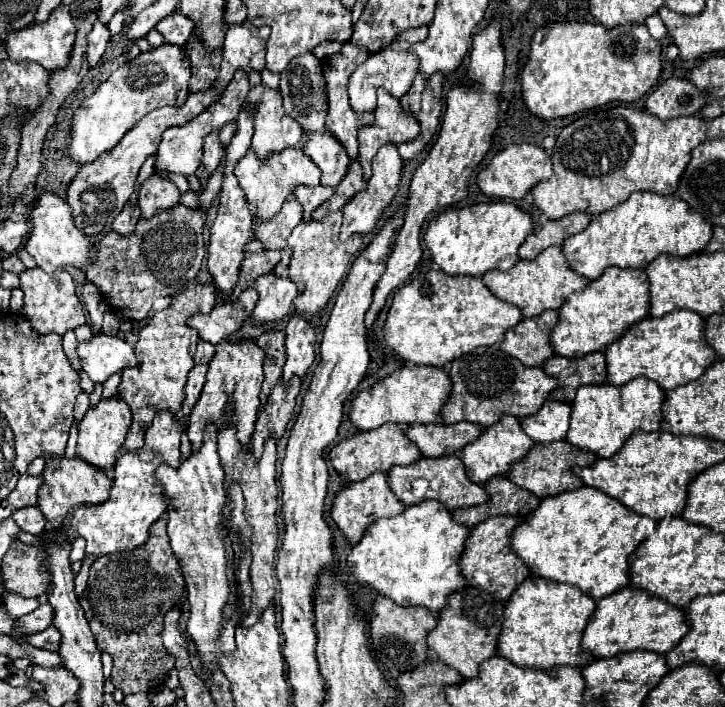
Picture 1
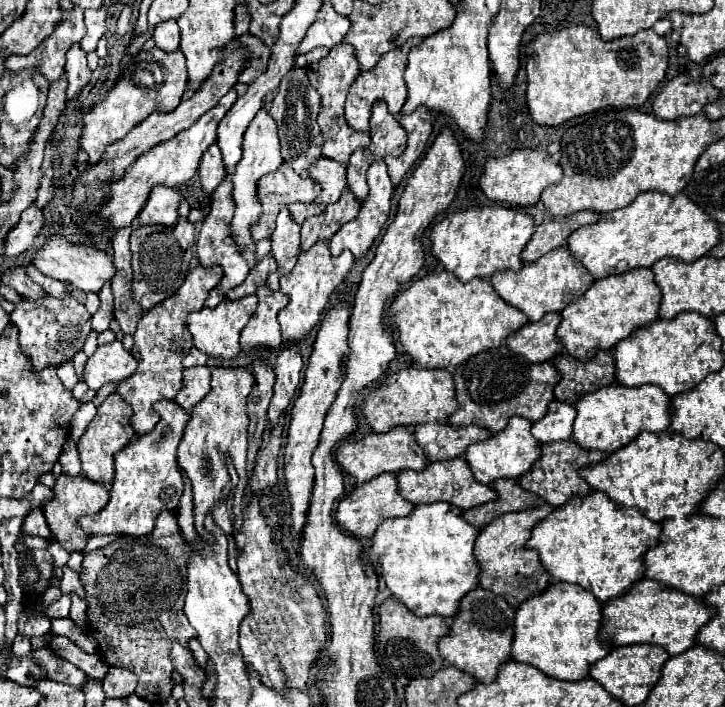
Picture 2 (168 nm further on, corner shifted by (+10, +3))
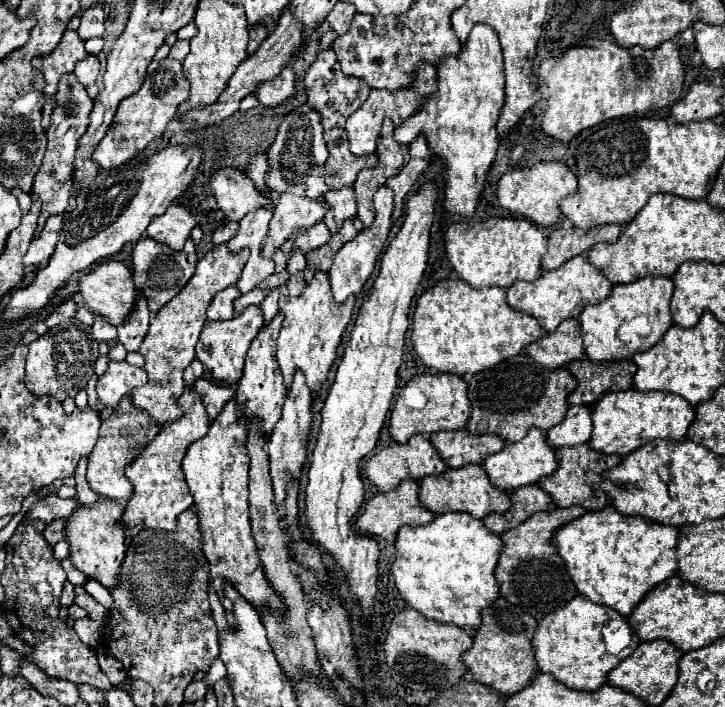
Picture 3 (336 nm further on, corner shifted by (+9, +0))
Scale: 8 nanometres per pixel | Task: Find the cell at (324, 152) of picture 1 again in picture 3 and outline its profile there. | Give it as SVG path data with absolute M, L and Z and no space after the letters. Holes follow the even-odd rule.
M341 188L341 190L329 190L323 200L331 208L331 212L325 214L325 224L329 226L331 234L335 234L345 218L357 216L357 204L353 198L353 188Z

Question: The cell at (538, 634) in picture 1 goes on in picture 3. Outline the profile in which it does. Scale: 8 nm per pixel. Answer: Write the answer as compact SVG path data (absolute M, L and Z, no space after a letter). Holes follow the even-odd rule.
M575 596L573 600L569 600L569 604L543 616L531 640L539 670L553 674L559 682L567 684L567 688L573 690L597 690L599 686L603 686L607 682L607 672L615 668L621 658L631 654L607 654L601 638L601 626L607 618L619 618L619 614L607 606L591 602L585 596Z

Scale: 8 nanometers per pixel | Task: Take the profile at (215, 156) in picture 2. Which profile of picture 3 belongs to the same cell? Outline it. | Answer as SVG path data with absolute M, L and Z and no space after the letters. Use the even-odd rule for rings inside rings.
M235 168L213 170L209 176L209 186L219 208L223 210L227 220L233 222L241 220L241 216L245 216L247 212L267 204L267 200L251 184L251 180Z

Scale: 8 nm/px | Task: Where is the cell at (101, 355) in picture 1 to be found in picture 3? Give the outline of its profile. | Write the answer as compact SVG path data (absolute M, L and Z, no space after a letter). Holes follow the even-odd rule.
M111 360L107 372L97 380L97 394L105 406L117 408L119 400L125 394L131 394L133 388L143 386L145 382L147 382L147 374L143 368L131 366L125 360L123 362Z

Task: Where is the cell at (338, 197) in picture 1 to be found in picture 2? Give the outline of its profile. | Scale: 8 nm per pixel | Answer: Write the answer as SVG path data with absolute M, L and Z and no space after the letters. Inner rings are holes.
M346 189L338 203L326 207L322 215L310 217L302 225L302 251L308 251L316 241L330 241L332 235L348 221L356 219L360 211L360 203Z

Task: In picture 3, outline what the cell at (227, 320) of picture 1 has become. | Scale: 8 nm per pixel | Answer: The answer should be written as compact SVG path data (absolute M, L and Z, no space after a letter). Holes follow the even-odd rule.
M255 304L245 308L241 314L235 314L233 320L215 320L215 322L207 320L205 328L201 330L201 340L197 342L197 360L203 362L203 366L213 374L213 378L225 380L229 384L237 382L243 372L243 362L249 344L263 326L263 322L265 320L261 316L261 308Z

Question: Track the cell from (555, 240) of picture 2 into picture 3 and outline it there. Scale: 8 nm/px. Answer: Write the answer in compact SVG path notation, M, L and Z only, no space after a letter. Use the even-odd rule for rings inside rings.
M601 224L601 228L555 228L547 238L547 252L541 258L543 270L555 270L565 260L585 254L597 242L615 242L621 234L617 224Z

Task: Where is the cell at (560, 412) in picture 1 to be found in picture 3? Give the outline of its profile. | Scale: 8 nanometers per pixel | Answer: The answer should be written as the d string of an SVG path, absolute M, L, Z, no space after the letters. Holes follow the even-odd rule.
M569 406L561 424L553 426L547 432L547 444L551 448L559 446L577 446L589 440L591 436L591 408L589 406Z

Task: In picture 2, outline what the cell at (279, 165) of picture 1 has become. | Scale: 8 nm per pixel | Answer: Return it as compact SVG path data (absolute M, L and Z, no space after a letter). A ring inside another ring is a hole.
M280 165L276 173L270 173L260 181L260 203L264 205L264 217L260 225L252 229L256 241L268 239L276 227L276 215L290 203L314 203L320 195L320 187L310 177L300 177L288 165Z

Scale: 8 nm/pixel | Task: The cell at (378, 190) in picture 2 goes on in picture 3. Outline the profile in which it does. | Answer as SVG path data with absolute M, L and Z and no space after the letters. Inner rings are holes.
M385 184L375 192L373 196L373 204L375 204L375 222L369 228L363 228L353 240L349 240L345 246L339 248L339 252L333 256L333 268L329 270L329 280L333 286L333 296L335 300L341 304L347 300L349 294L359 294L363 284L367 282L367 278L371 276L377 256L383 252L385 248L385 240L391 228L391 210L393 210L393 190L387 188Z

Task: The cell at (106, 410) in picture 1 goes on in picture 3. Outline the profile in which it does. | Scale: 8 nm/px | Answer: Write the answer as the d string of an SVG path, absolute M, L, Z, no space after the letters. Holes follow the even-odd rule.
M123 400L119 404L119 408L113 410L113 414L107 420L103 420L97 444L95 444L93 452L89 454L89 464L87 464L89 486L105 498L129 500L133 486L123 474L125 464L129 464L133 460L133 456L139 456L139 452L147 446L149 440L155 438L157 432L159 432L159 424L155 420L151 420L151 416L147 412L135 408L131 400Z

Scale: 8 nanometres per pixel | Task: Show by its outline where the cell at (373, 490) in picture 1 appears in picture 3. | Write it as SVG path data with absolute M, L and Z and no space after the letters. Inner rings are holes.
M403 480L397 488L393 488L391 492L377 492L373 498L369 498L365 502L365 508L361 510L361 514L355 520L355 526L367 534L367 536L377 536L383 538L387 542L395 542L395 534L401 526L409 524L409 526L421 526L427 524L429 520L433 520L433 512L429 512L427 508L423 508L417 500L417 482L415 480Z

